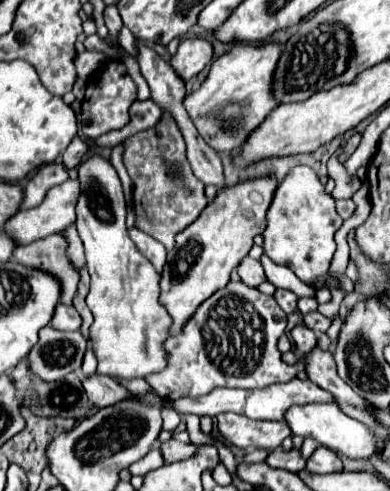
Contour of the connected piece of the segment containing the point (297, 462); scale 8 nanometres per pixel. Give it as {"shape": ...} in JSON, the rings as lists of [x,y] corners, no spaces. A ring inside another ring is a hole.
{"shape":[[[277,449],[277,451],[273,451],[273,453],[267,457],[267,465],[281,467],[281,469],[289,469],[289,471],[293,471],[293,473],[297,473],[295,467],[303,469],[305,463],[307,463],[307,459],[301,455],[299,449],[291,449],[291,451]]]}

